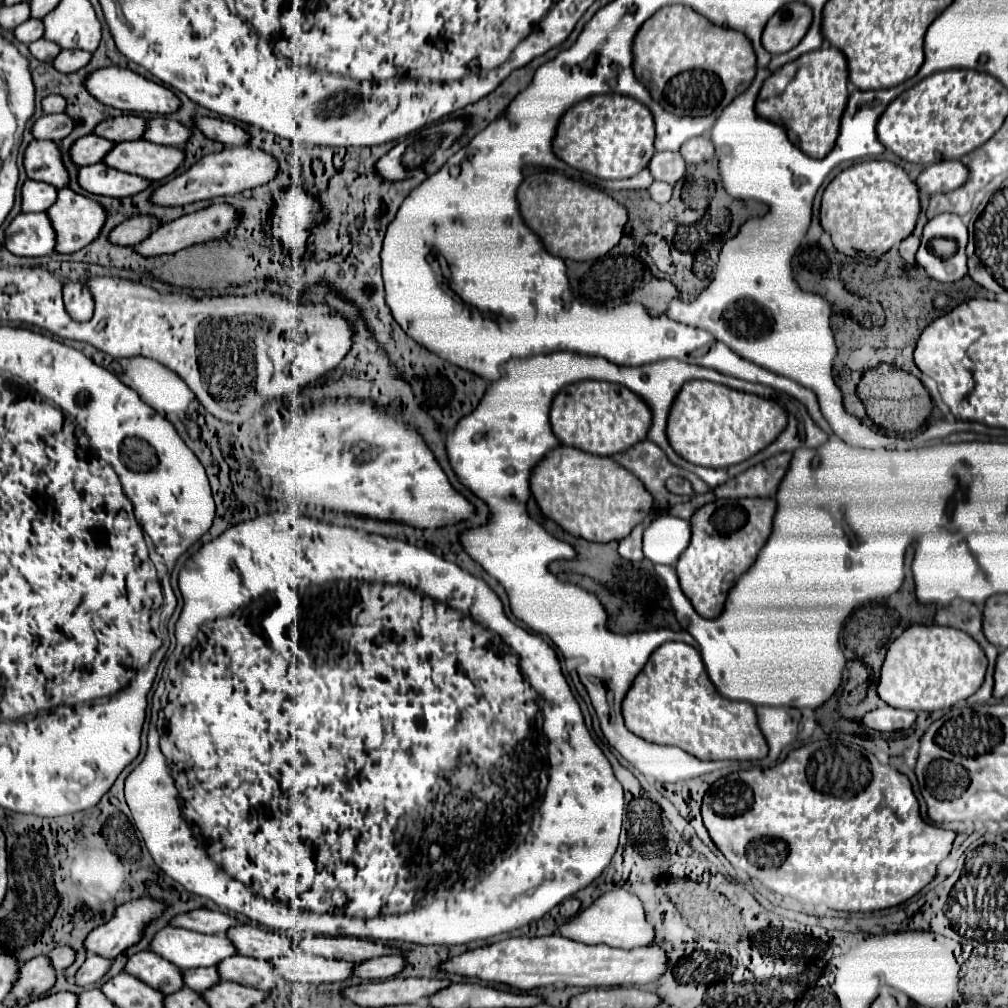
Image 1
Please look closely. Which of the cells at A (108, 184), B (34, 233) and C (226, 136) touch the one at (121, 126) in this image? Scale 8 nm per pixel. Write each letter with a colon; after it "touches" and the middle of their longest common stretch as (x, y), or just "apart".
A: apart
B: apart
C: apart

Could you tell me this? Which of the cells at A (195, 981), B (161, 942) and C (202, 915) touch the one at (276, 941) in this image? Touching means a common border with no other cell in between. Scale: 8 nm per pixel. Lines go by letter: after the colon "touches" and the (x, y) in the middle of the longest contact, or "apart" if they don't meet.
A: apart
B: touches (232, 943)
C: touches (231, 928)

